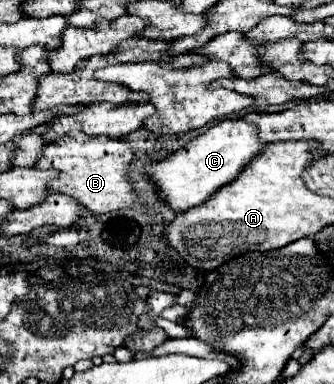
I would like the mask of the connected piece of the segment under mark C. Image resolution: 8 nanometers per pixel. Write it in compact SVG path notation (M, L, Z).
M223 119L187 145L169 153L167 159L147 163L143 175L153 183L153 189L163 197L167 207L185 211L205 203L219 187L233 181L263 147L265 143L259 141L255 125L249 125L243 119Z

